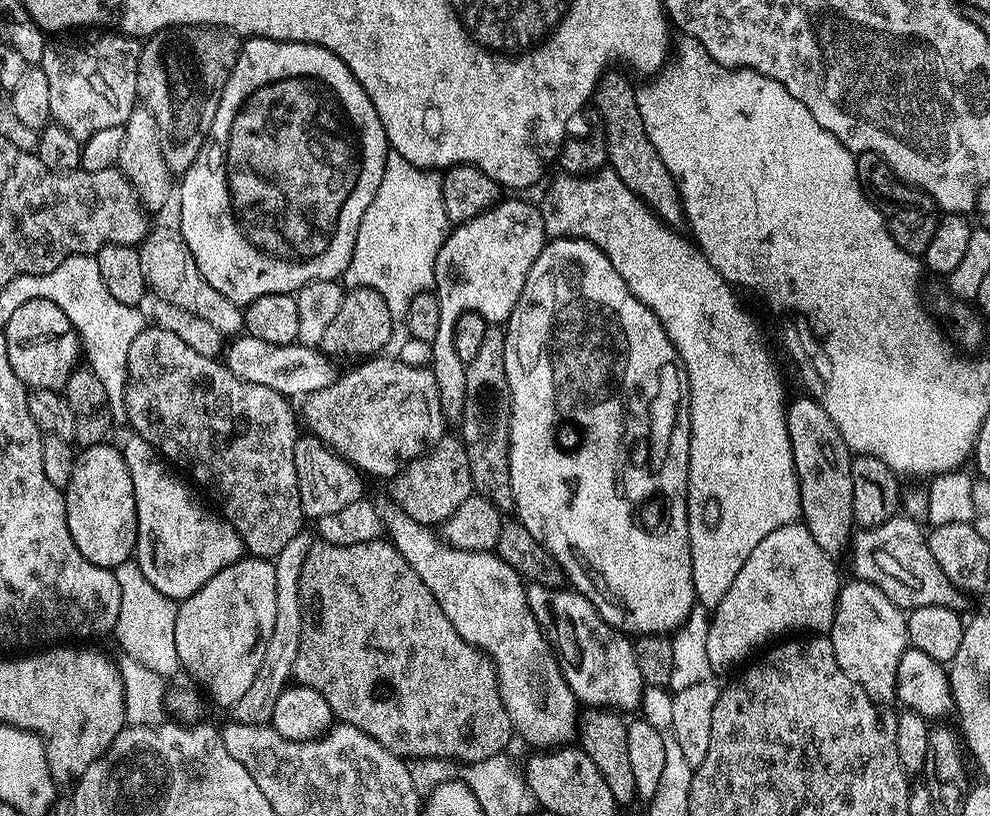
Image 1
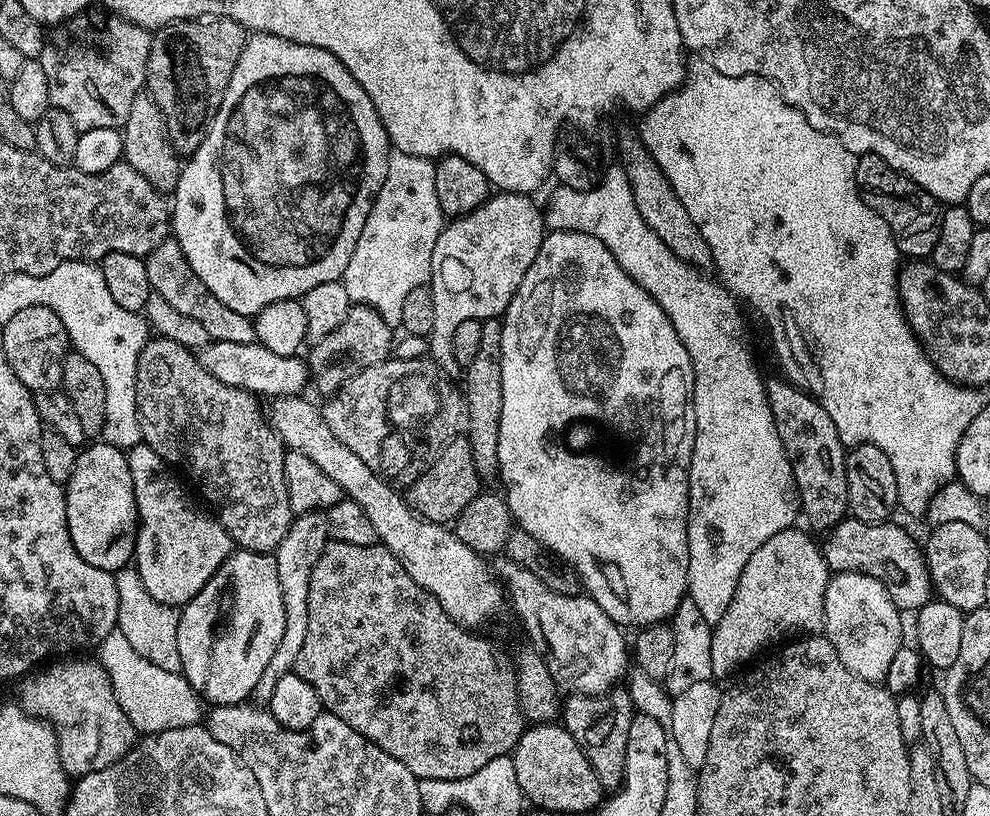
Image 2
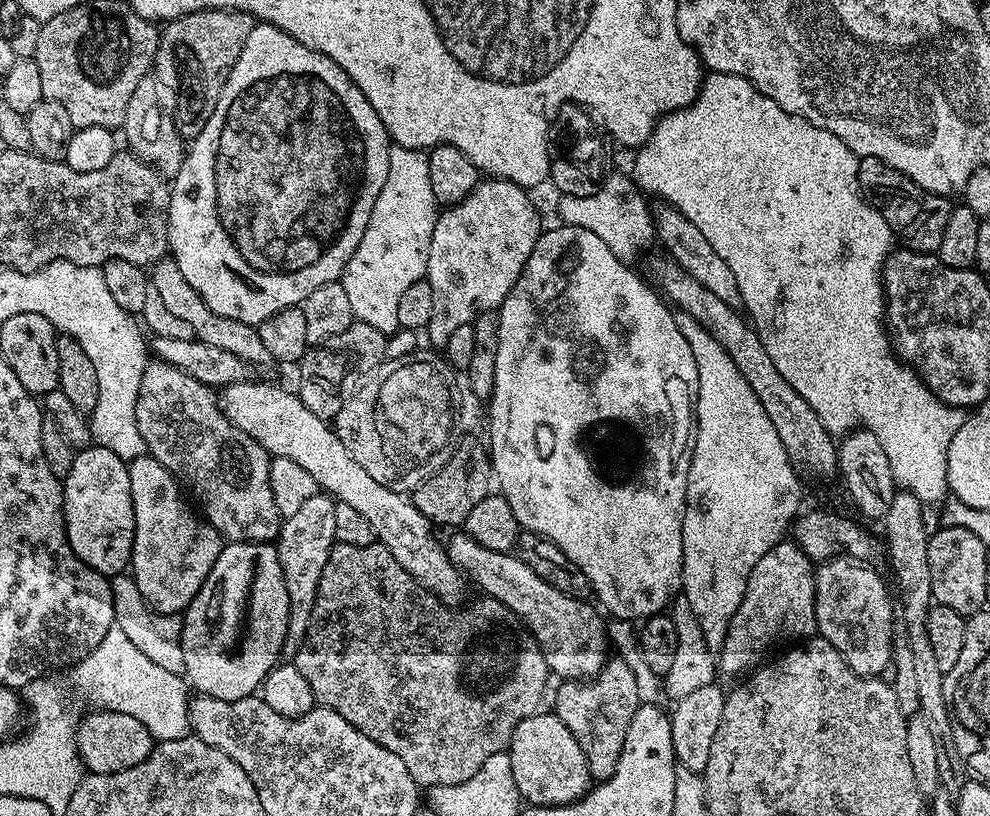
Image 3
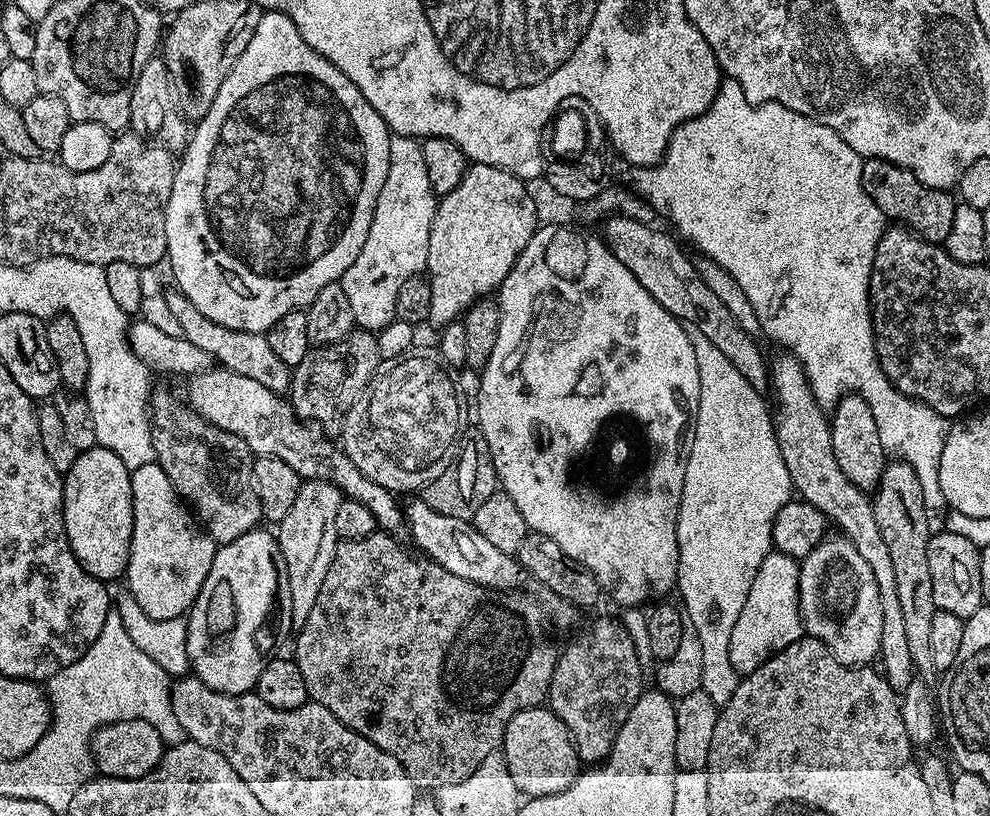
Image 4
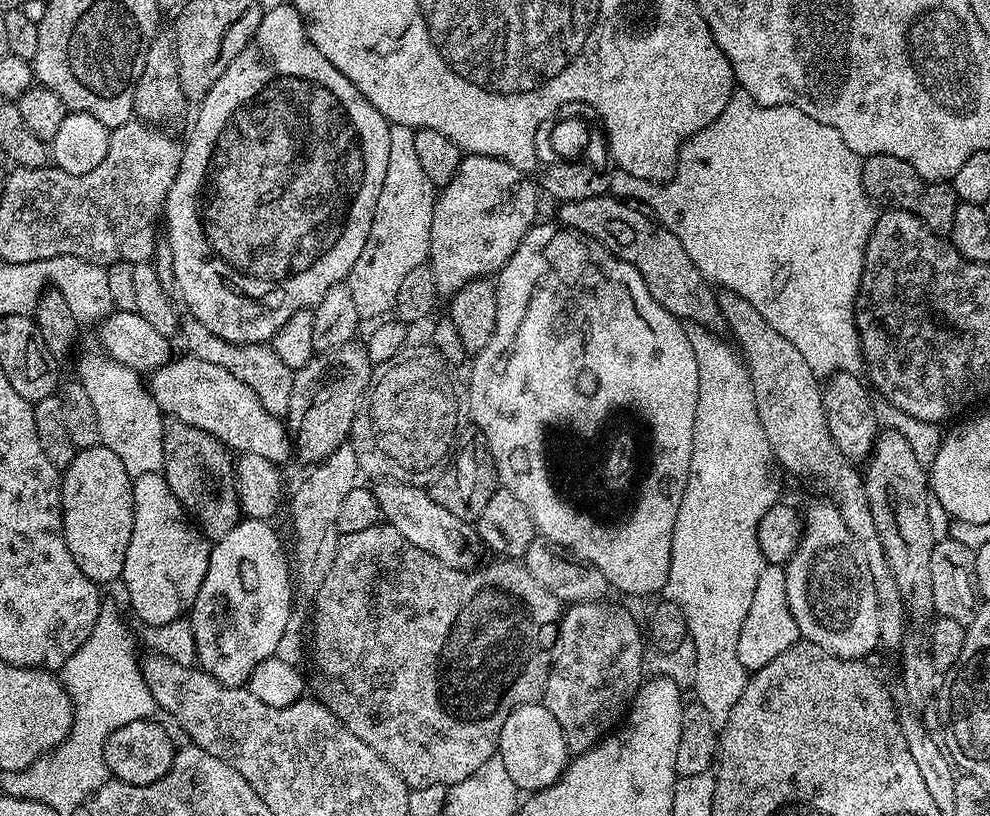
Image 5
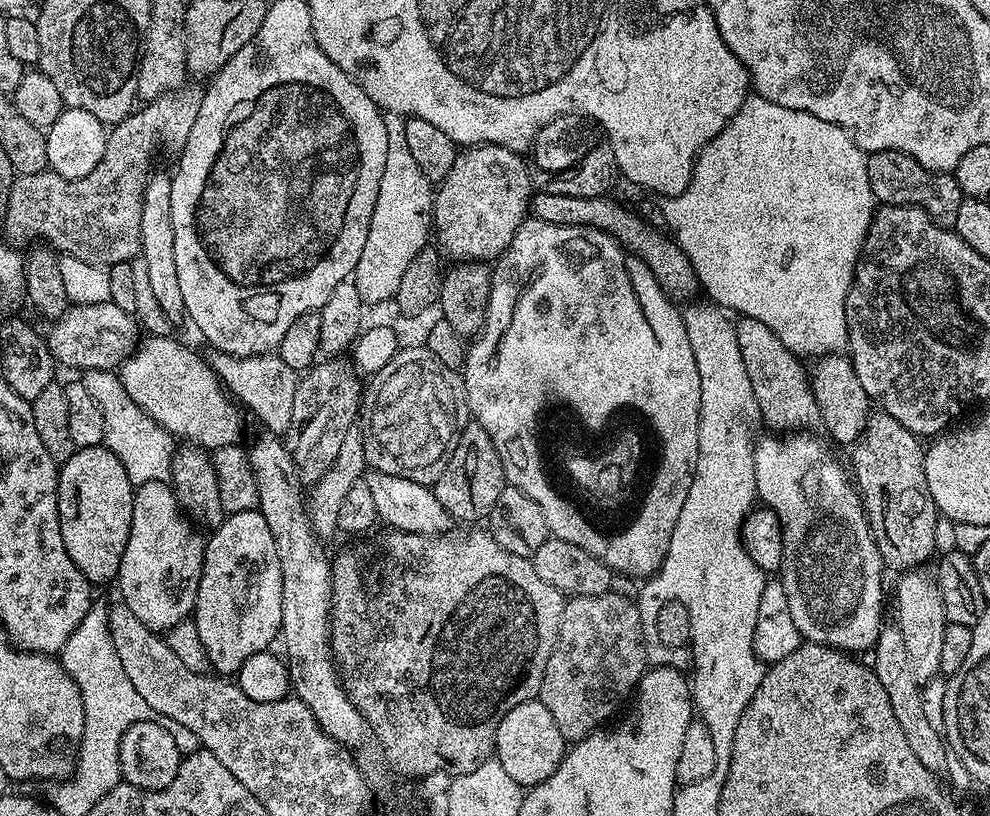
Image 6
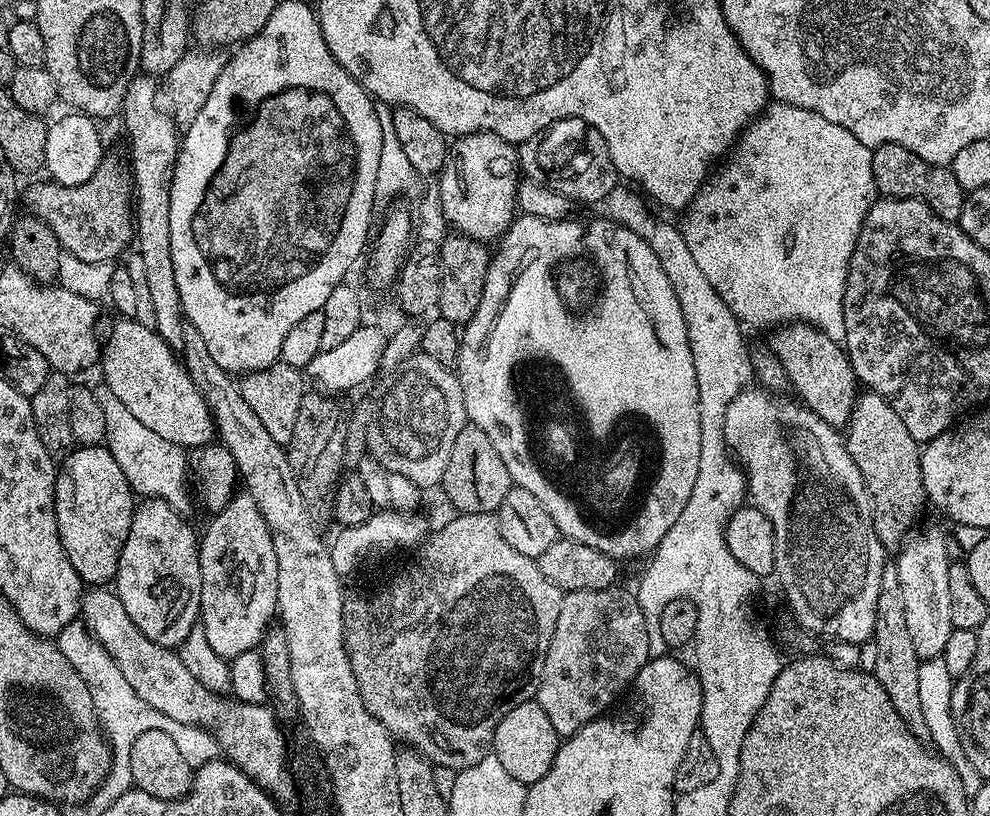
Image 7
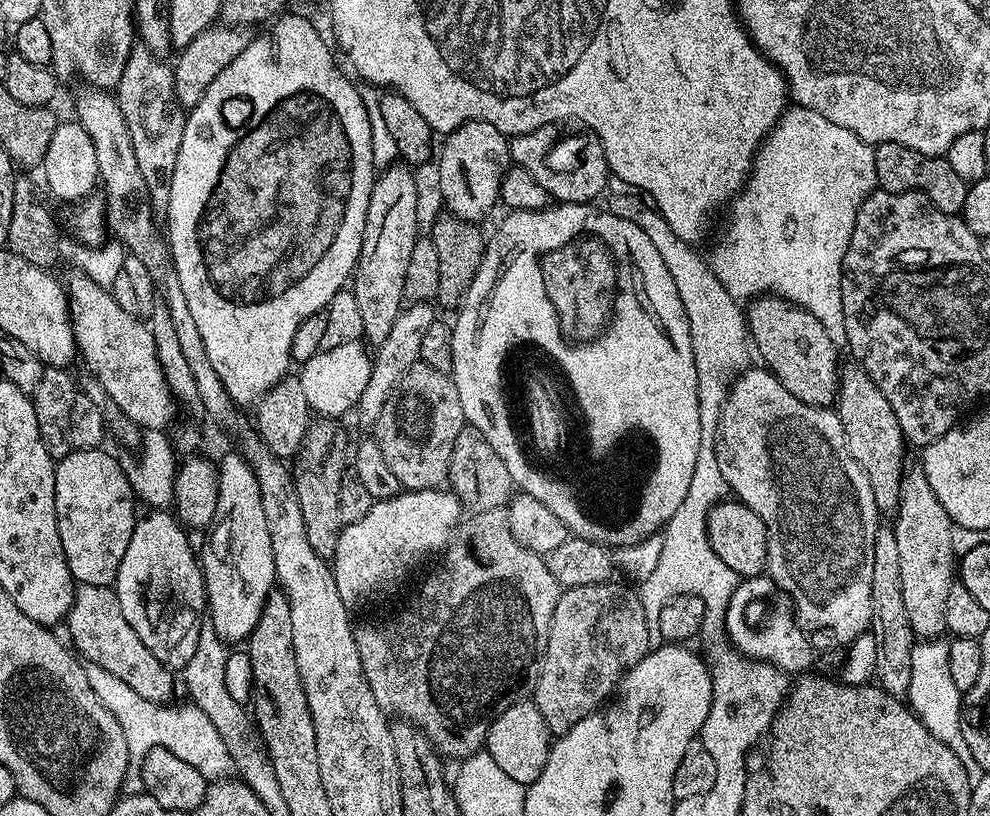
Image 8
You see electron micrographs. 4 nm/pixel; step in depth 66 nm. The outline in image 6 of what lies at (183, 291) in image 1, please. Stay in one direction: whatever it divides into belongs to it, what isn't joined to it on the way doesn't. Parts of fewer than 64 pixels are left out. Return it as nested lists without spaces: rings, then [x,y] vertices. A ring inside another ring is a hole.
[[[215,350],[209,351],[209,353],[206,356],[208,365],[216,371],[216,377],[219,378],[225,389],[245,409],[248,407],[268,427],[265,429],[269,433],[287,433],[290,422],[294,418],[294,394],[298,373],[290,370],[290,366],[286,366],[286,362],[282,362],[279,354],[231,356]]]

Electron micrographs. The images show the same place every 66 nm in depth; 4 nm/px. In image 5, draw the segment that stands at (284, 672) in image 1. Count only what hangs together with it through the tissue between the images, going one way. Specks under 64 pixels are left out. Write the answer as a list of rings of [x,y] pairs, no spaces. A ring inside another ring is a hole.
[[[346,442],[309,472],[312,473],[290,492],[290,500],[292,496],[290,556],[294,561],[295,583],[297,580],[308,594],[312,594],[322,586],[322,578],[330,574],[330,566],[334,562],[334,554],[341,537],[338,530],[338,510],[342,498],[350,494],[352,488],[357,487],[356,476],[359,477],[361,471],[351,443]]]

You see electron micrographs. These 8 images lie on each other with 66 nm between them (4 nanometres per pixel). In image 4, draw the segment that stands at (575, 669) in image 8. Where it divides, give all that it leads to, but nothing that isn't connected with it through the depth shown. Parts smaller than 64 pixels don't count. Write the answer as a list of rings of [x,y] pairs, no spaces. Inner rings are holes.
[[[596,620],[577,640],[572,640],[556,657],[554,674],[550,678],[547,707],[566,726],[576,747],[576,756],[585,765],[603,761],[618,738],[618,730],[626,722],[634,702],[638,702],[644,684],[644,672],[640,669],[640,656],[632,636],[616,620]]]

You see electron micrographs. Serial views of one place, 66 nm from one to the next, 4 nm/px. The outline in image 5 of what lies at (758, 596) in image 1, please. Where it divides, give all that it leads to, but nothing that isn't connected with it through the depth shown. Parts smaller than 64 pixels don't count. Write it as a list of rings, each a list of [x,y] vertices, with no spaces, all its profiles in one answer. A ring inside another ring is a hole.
[[[765,566],[758,578],[758,586],[754,589],[750,614],[746,614],[746,622],[742,622],[742,634],[738,638],[738,662],[742,662],[749,673],[756,672],[762,666],[774,662],[782,650],[790,650],[790,646],[801,639],[798,622],[794,622],[794,614],[790,614],[783,567]]]

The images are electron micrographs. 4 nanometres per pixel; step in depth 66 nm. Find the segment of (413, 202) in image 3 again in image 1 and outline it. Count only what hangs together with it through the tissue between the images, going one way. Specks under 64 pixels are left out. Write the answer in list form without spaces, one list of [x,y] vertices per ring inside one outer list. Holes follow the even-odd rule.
[[[389,151],[382,182],[378,182],[378,194],[374,194],[374,202],[370,202],[370,206],[366,206],[366,214],[362,214],[362,226],[358,226],[358,238],[354,238],[354,254],[344,271],[343,283],[348,288],[374,289],[386,302],[386,310],[390,310],[392,317],[402,318],[406,310],[410,310],[412,299],[435,285],[434,266],[438,250],[442,250],[442,242],[449,231],[450,221],[442,202],[441,177],[435,171],[406,162],[402,154]]]

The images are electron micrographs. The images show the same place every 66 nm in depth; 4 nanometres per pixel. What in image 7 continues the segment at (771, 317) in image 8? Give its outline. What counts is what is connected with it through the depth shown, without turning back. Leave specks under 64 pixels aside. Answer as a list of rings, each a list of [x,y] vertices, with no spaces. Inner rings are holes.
[[[789,322],[777,327],[770,351],[782,362],[791,391],[796,391],[799,403],[809,408],[831,428],[843,429],[856,405],[858,381],[850,366],[847,351],[838,342],[826,338],[824,332],[808,324]]]

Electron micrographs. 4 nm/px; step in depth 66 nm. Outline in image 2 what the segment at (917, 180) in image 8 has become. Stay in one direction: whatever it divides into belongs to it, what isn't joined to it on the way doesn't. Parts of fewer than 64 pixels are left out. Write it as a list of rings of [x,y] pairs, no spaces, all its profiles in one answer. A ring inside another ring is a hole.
[[[873,152],[856,156],[856,186],[860,189],[860,197],[883,218],[886,226],[890,226],[901,257],[931,257],[934,242],[938,242],[940,219],[944,213],[940,201],[922,190],[922,186],[918,186],[903,172],[882,162],[882,158],[878,158],[878,154]]]

